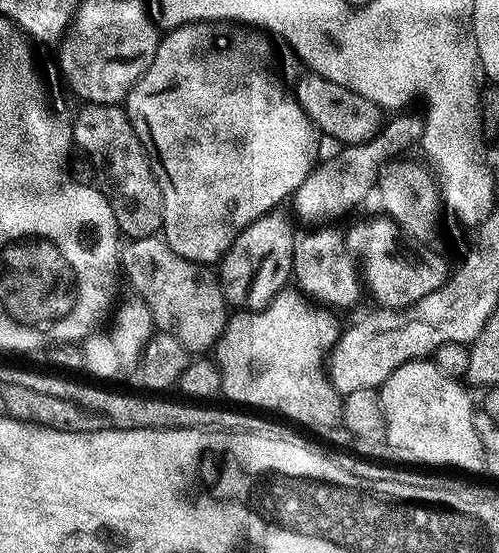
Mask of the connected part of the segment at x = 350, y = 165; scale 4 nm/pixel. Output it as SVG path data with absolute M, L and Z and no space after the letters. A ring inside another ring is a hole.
M397 114L393 121L386 123L378 132L375 139L370 140L367 144L351 144L342 147L335 153L330 160L321 160L311 174L307 174L307 178L299 186L299 190L293 193L291 197L291 205L297 211L297 216L305 224L321 224L324 220L337 220L340 216L345 216L353 207L361 206L367 192L376 184L377 175L380 167L383 166L385 160L390 159L394 155L393 148L409 148L413 143L420 141L423 136L423 120L420 115L405 116L409 114Z

